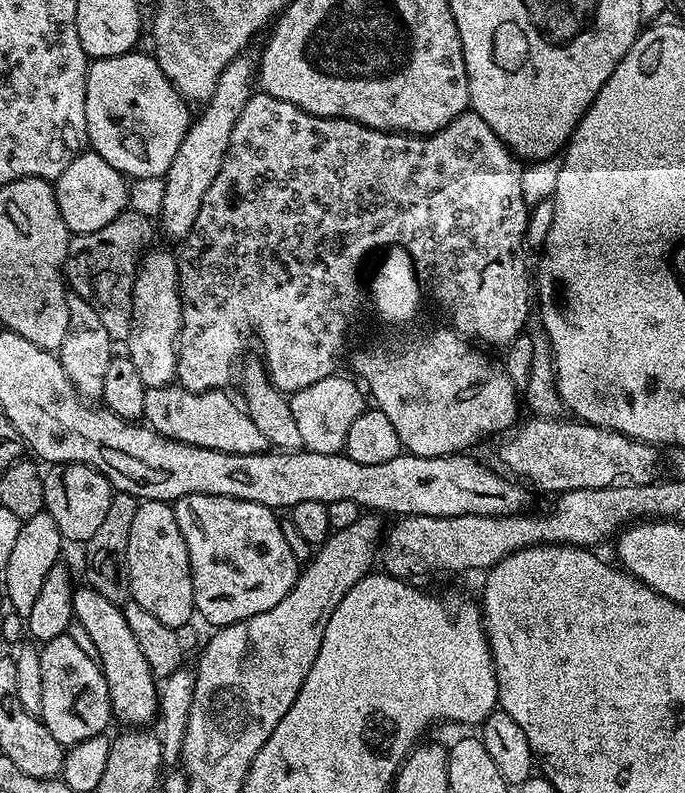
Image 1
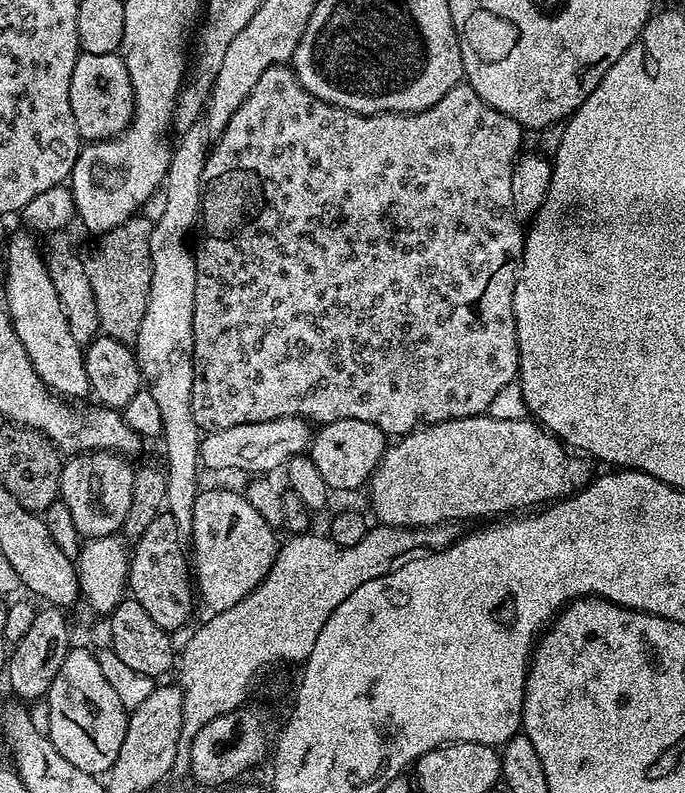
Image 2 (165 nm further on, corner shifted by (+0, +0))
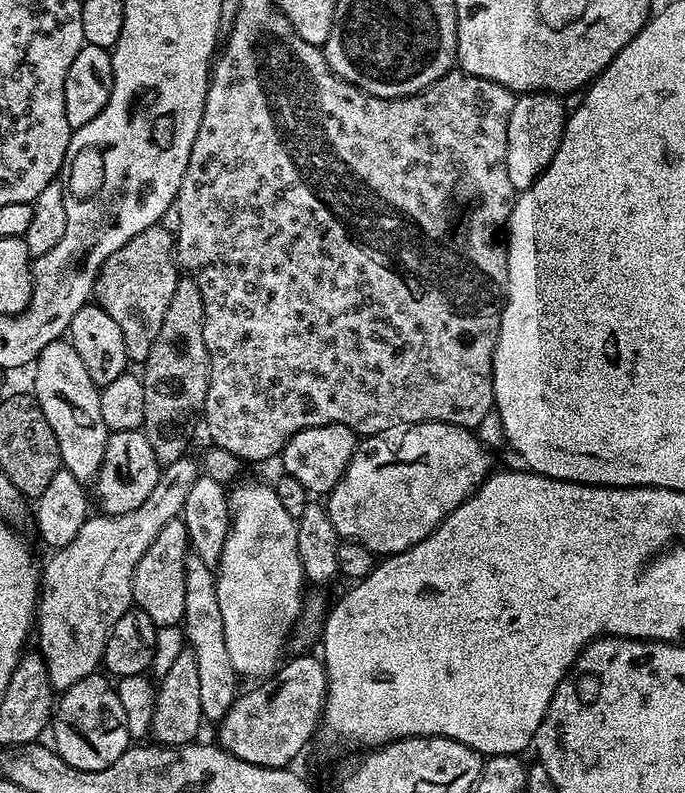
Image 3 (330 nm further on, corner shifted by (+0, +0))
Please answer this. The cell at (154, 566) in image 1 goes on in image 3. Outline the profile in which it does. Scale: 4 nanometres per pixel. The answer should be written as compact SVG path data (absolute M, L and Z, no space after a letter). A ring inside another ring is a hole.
M183 519L171 520L162 526L162 530L158 530L158 538L150 542L150 550L142 554L138 570L134 570L132 599L135 607L150 614L150 622L154 622L157 628L170 628L183 621L186 610L186 558L189 551L188 531Z

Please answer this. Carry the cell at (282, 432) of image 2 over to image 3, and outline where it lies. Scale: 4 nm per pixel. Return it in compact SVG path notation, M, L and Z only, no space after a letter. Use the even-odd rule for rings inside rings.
M185 454L163 467L158 478L158 486L154 486L150 498L138 506L138 510L130 510L130 514L121 516L89 515L87 522L78 530L78 535L70 546L55 549L51 553L48 565L42 568L42 583L38 588L38 632L40 628L39 655L46 662L46 674L50 678L53 693L63 694L74 682L82 682L82 678L93 675L101 667L106 650L106 642L110 638L110 630L114 630L114 622L122 618L129 608L133 607L132 583L134 570L138 570L138 562L142 562L142 554L150 550L150 542L158 538L158 530L166 526L166 522L177 519L184 511L186 497L190 494L190 486L202 474L202 469L191 455Z

